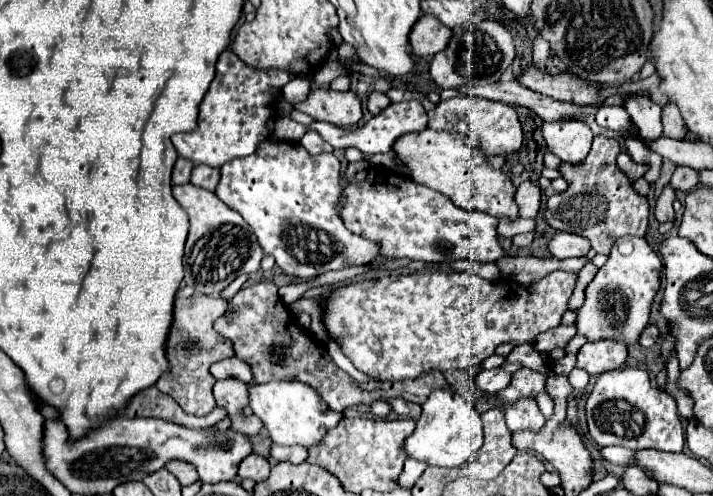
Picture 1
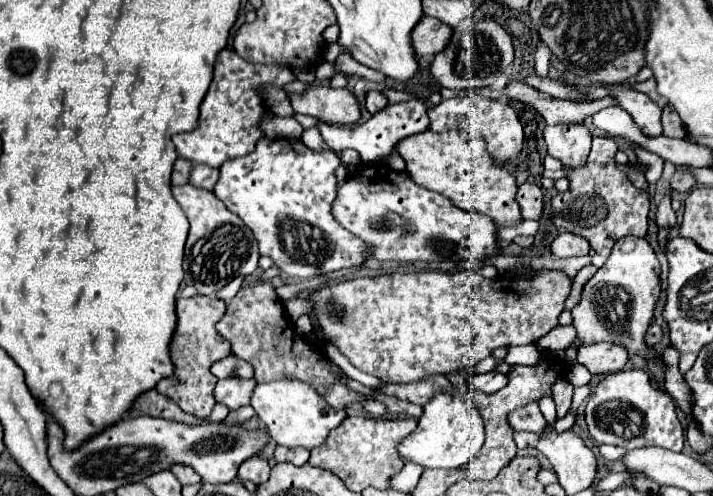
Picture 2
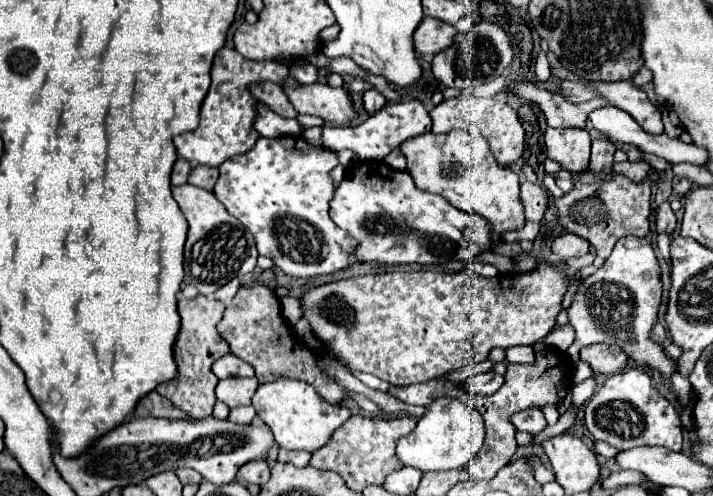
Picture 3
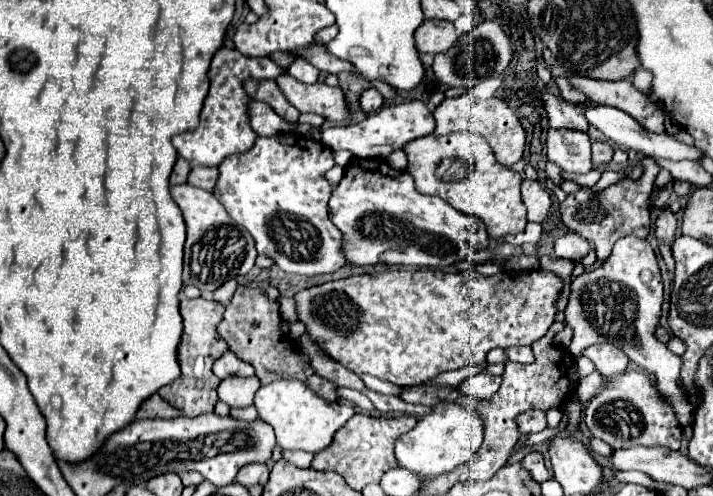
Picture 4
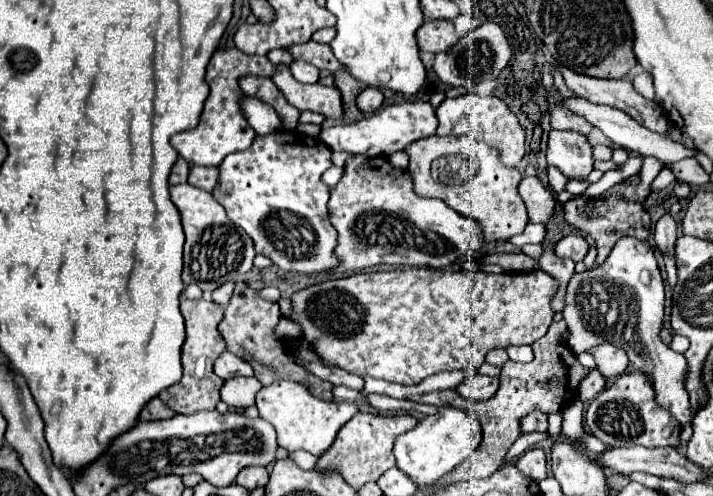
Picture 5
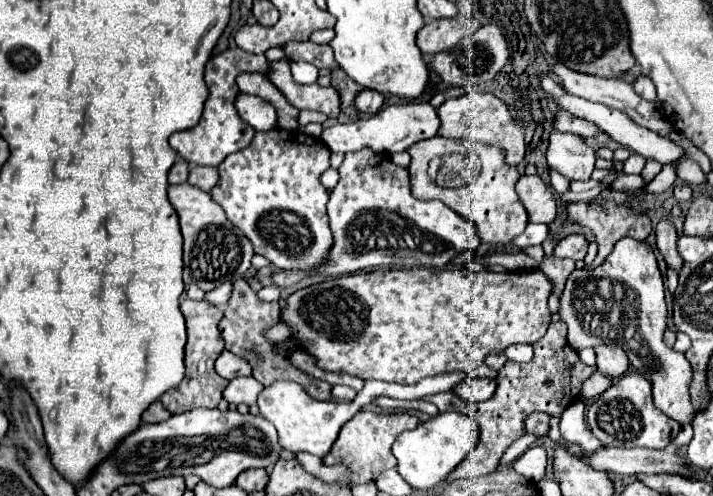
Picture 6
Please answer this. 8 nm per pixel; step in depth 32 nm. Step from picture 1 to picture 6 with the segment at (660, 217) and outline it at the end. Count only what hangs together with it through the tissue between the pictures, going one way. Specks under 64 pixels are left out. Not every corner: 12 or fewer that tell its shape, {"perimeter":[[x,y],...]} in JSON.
{"perimeter":[[660,220],[656,226],[656,244],[664,260],[680,270],[682,258],[676,252],[674,222]]}

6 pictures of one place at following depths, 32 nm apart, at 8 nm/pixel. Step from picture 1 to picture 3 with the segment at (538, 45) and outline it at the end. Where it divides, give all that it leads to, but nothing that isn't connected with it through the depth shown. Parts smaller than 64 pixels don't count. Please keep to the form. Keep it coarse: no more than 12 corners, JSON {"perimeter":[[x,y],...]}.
{"perimeter":[[546,50],[536,56],[536,76],[540,80],[550,78],[550,64]]}

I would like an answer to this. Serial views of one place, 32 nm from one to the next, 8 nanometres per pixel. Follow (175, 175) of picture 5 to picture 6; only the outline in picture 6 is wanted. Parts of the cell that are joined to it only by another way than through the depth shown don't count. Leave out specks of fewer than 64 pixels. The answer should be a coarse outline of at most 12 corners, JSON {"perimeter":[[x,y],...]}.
{"perimeter":[[178,158],[170,168],[168,182],[180,184],[188,178],[188,162]]}

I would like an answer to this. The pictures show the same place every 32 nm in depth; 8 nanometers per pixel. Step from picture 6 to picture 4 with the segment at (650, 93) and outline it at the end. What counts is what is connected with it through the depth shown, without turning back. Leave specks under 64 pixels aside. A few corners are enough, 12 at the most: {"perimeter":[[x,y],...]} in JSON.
{"perimeter":[[640,68],[632,82],[640,92],[650,94],[652,72]]}

